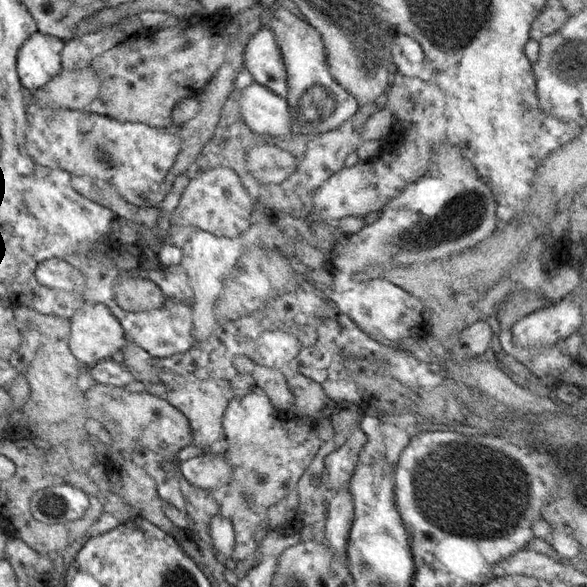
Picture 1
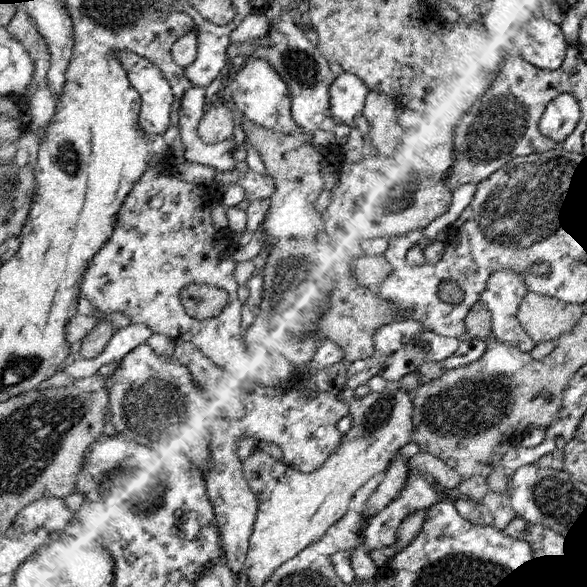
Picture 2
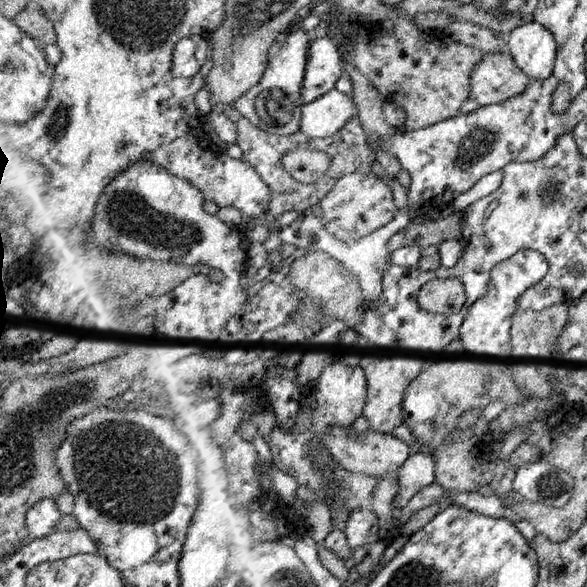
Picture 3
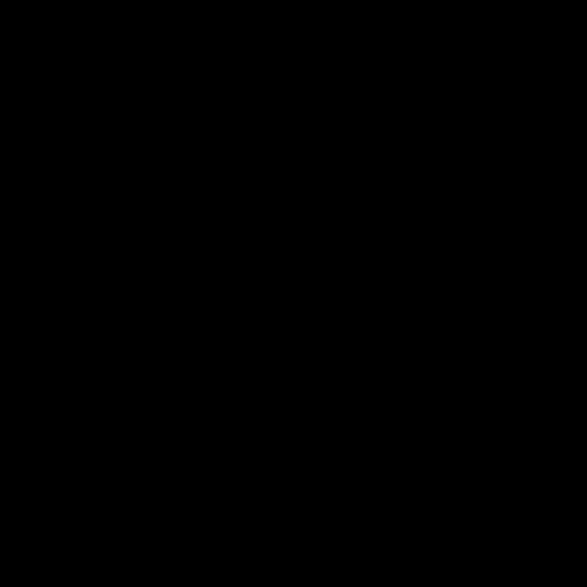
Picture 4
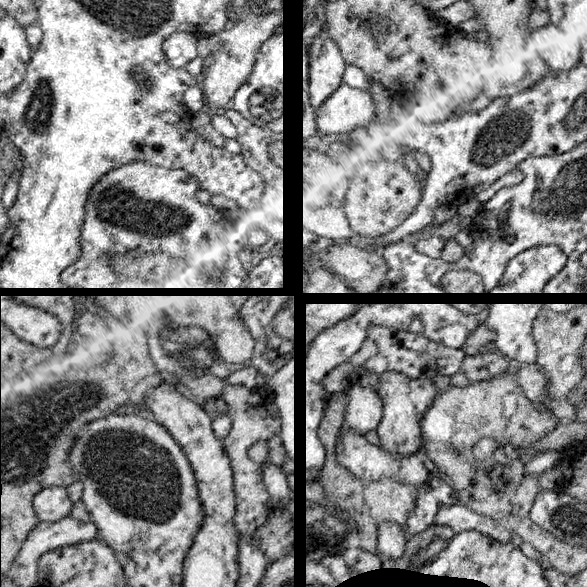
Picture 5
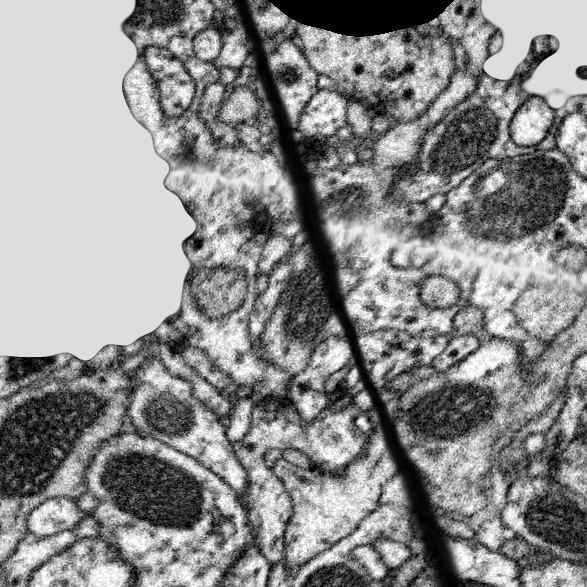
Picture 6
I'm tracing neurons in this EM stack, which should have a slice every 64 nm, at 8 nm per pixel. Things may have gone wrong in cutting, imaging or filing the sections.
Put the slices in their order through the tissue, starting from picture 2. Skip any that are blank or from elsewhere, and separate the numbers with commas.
2, 6, 5, 3, 1

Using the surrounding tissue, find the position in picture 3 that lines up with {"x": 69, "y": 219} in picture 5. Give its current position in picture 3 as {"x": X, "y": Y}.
{"x": 82, "y": 227}

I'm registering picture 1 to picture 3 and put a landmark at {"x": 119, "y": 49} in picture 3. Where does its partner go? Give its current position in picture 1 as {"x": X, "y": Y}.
{"x": 471, "y": 47}

